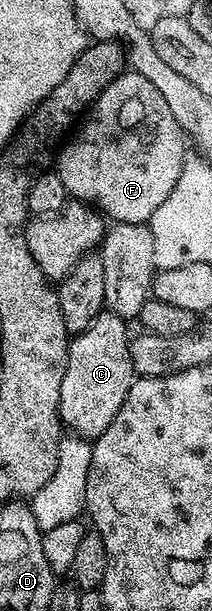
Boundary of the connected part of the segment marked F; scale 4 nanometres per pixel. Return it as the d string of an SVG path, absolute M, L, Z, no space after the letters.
M125 72L119 74L117 78L104 89L102 96L98 96L95 106L92 107L87 117L79 123L78 129L71 135L70 140L65 141L63 145L61 145L54 163L54 173L60 177L62 184L66 184L69 195L71 195L75 201L83 202L93 208L98 208L99 213L103 215L105 219L111 220L113 223L148 224L151 223L154 212L158 212L158 208L164 204L166 196L170 196L174 192L174 184L178 184L178 176L182 176L182 164L186 157L186 149L184 150L184 146L186 147L186 135L184 131L180 129L178 120L174 120L174 115L170 113L170 107L166 105L166 99L158 93L158 88L154 88L154 84L150 84L150 80L146 80L146 76Z

